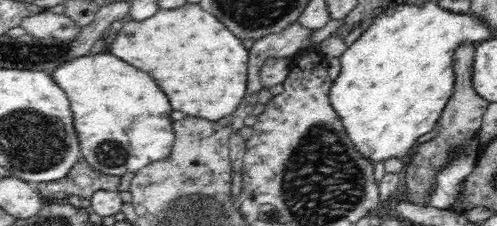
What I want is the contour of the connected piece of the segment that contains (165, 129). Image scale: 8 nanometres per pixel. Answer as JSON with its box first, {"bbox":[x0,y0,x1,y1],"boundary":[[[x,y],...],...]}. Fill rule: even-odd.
{"bbox":[50,52,173,177],"boundary":[[[109,52],[75,56],[63,61],[50,72],[51,78],[65,91],[73,112],[73,128],[80,142],[83,160],[101,173],[123,177],[127,172],[137,173],[147,164],[167,158],[173,148],[173,120],[167,96],[155,80],[139,68]]]}

